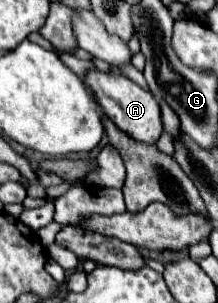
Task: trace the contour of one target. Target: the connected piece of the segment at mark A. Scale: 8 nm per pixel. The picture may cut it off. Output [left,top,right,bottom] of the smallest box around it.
[85,71,163,143]

